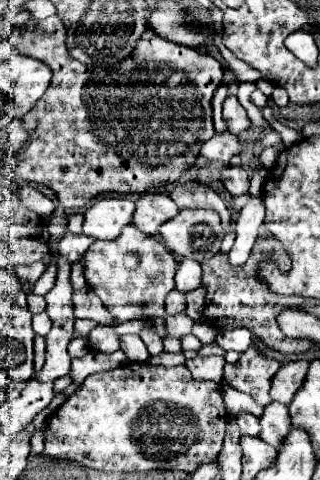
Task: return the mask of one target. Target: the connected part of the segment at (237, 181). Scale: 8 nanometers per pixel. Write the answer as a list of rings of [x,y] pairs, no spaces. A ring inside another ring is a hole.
[[[225,167],[221,173],[221,181],[233,197],[245,195],[249,191],[249,177],[247,171],[241,167]]]

